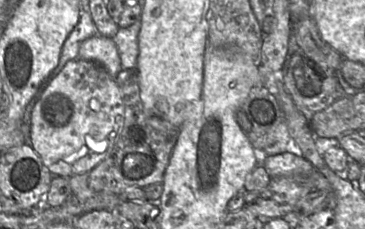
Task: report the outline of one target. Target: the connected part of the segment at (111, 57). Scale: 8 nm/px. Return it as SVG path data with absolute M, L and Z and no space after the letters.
M100 34L81 43L79 58L100 64L114 78L122 70L118 48L113 38Z

